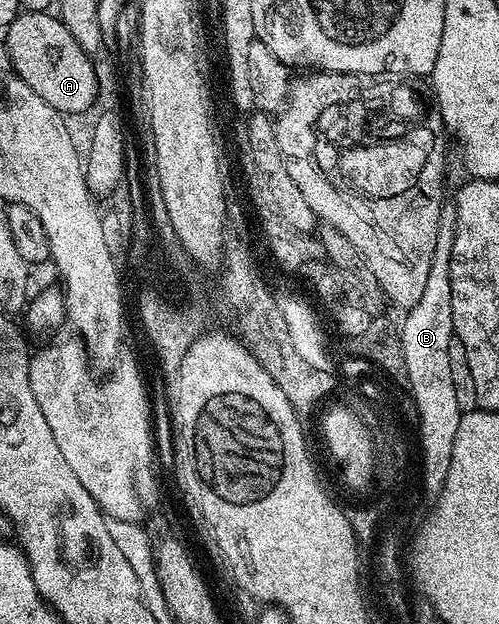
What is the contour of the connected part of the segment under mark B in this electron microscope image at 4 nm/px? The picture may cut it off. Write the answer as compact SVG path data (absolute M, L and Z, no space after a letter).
M442 206L440 213L439 230L436 231L435 253L432 256L430 274L427 275L426 286L423 287L422 298L415 307L409 309L405 314L405 321L400 324L402 331L402 347L404 359L407 362L408 390L417 407L419 424L417 431L422 433L423 439L417 443L419 450L419 461L425 464L425 479L427 479L427 489L431 493L440 494L443 483L446 482L448 468L451 467L452 448L455 447L455 434L459 431L459 419L461 418L461 408L456 402L455 387L452 386L451 363L448 358L450 350L450 339L454 334L454 317L451 311L451 279L450 279L450 259L451 249L454 247L455 223L457 222L457 210L454 206Z

